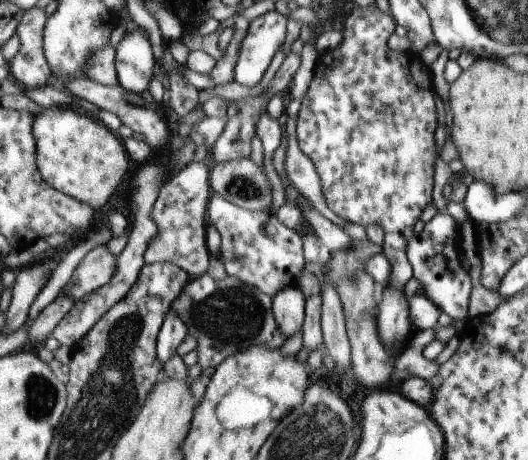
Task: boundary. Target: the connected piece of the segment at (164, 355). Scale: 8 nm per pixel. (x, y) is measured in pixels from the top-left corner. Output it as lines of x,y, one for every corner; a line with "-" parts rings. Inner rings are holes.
171,307
158,337
158,357
162,365
177,355
179,346
185,341
188,333
187,325
179,317
179,313

